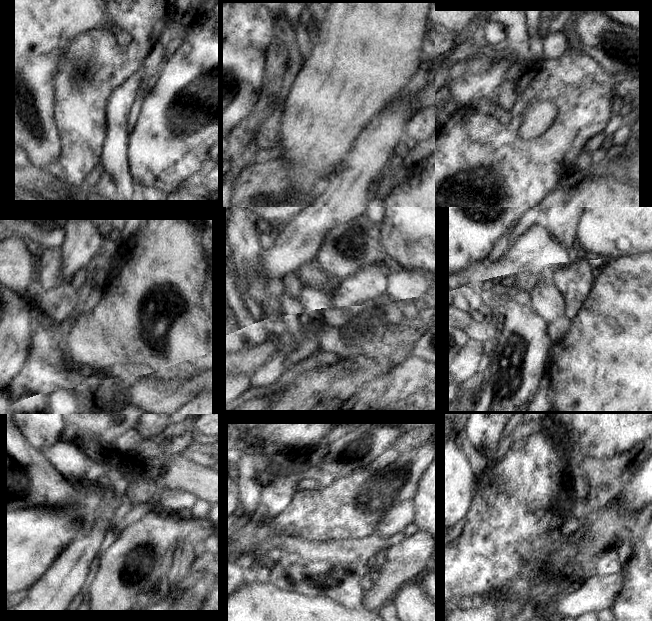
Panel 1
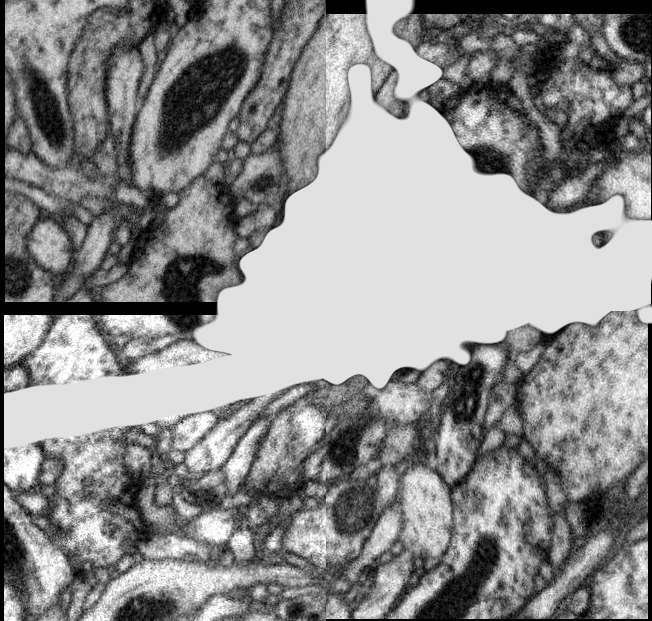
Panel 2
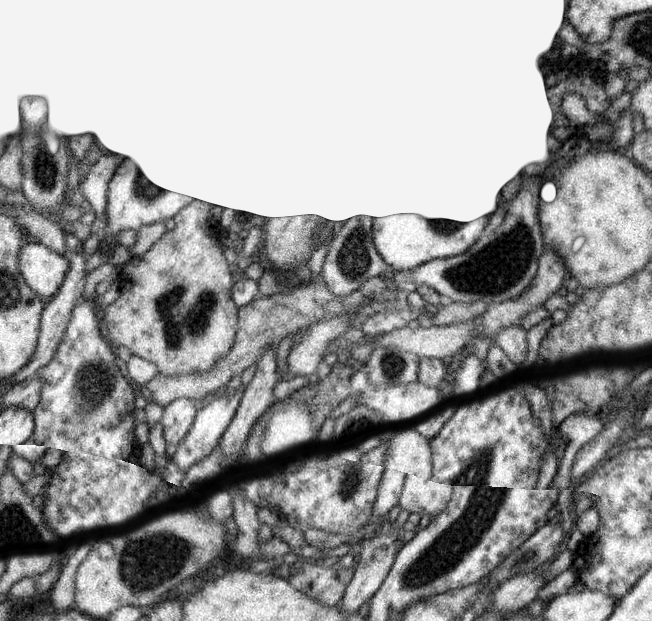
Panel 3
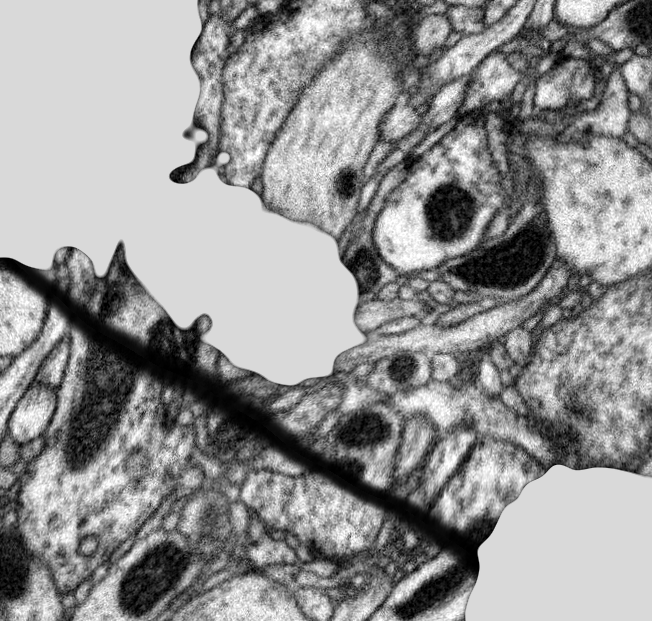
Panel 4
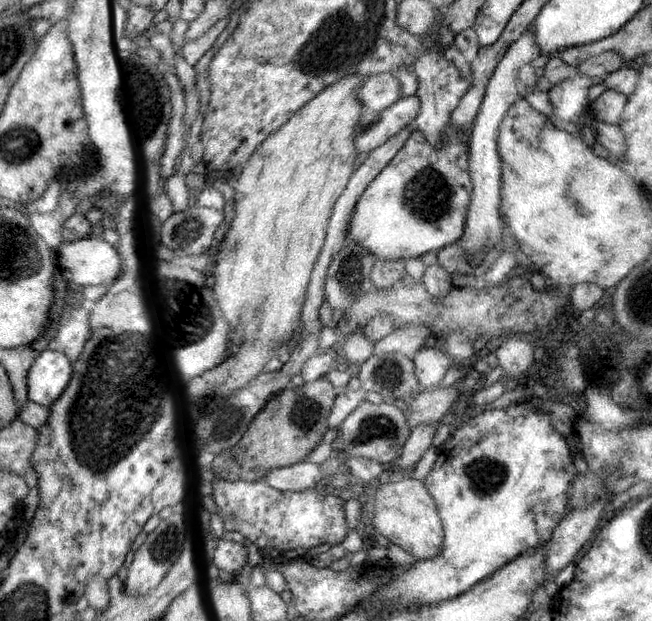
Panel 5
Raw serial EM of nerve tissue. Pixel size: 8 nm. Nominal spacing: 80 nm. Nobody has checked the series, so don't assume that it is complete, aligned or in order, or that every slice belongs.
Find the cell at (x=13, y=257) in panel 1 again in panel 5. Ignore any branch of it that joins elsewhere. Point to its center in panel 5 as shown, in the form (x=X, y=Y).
(x=88, y=263)

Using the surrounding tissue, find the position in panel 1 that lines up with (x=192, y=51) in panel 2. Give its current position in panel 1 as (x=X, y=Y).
(x=186, y=68)

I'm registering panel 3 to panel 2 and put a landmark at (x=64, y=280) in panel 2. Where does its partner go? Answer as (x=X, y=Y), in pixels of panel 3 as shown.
(x=55, y=301)

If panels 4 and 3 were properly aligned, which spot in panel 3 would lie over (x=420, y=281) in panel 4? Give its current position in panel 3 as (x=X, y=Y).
(x=411, y=280)

